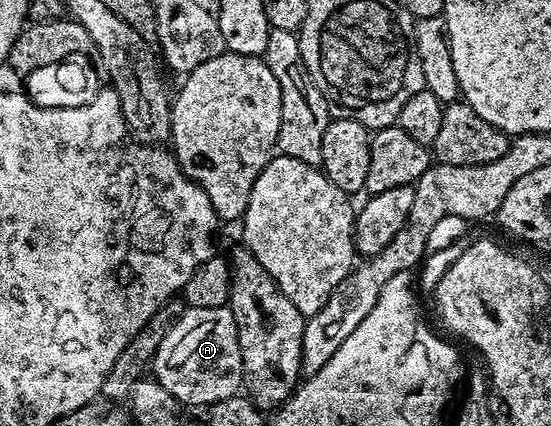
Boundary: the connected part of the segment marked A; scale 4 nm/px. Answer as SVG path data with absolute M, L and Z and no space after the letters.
M225 305L186 308L159 343L151 360L151 377L167 387L167 391L185 407L208 407L238 396L242 388L241 357L231 309Z

